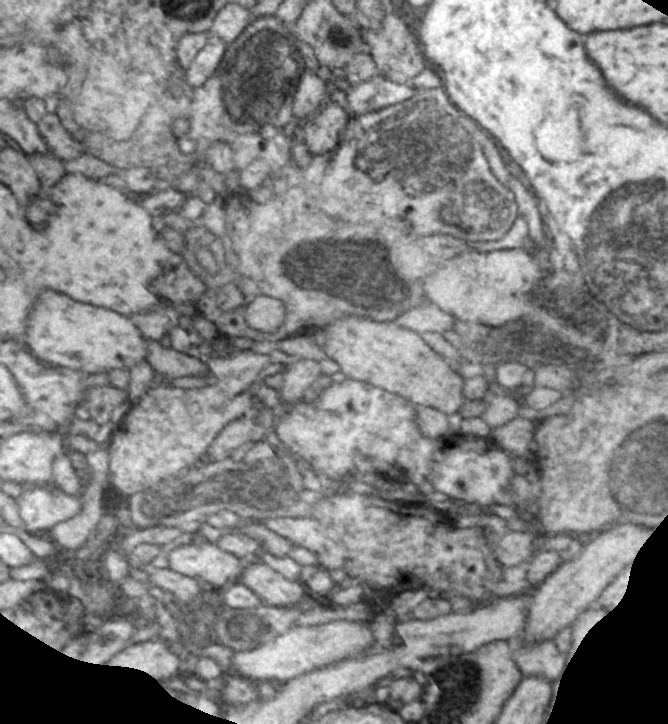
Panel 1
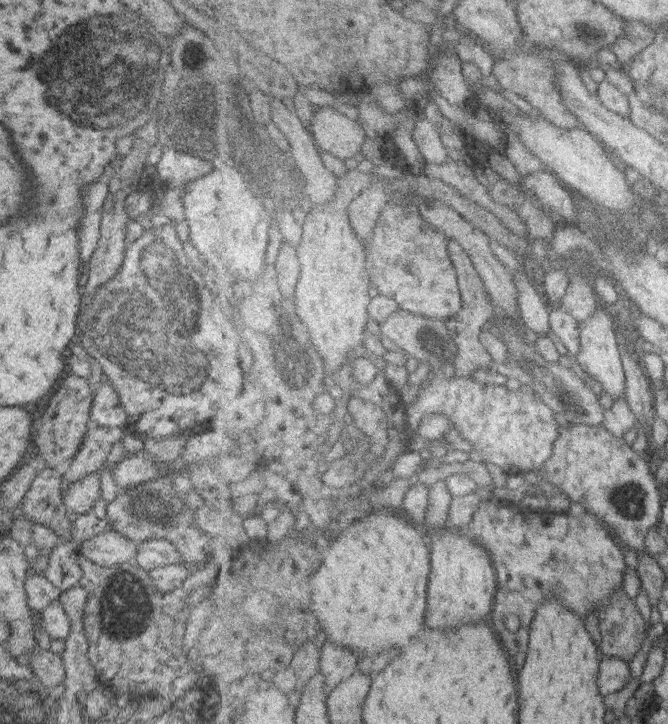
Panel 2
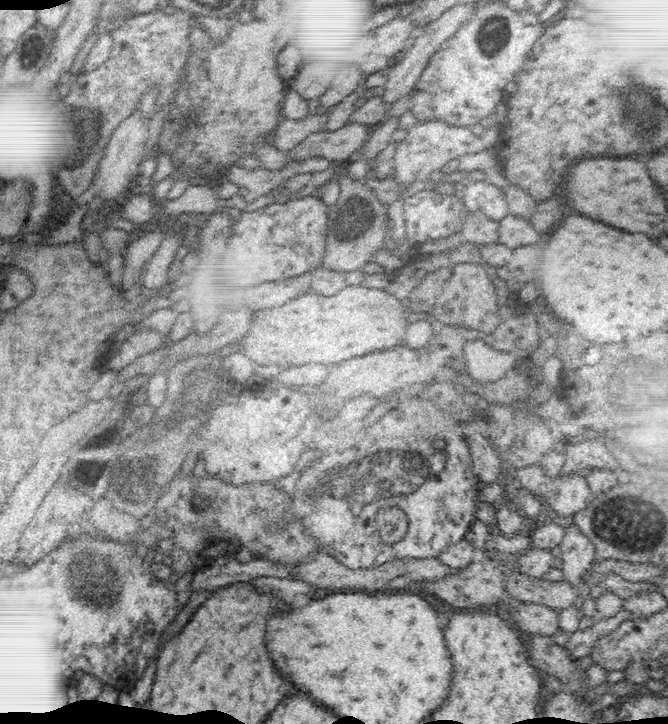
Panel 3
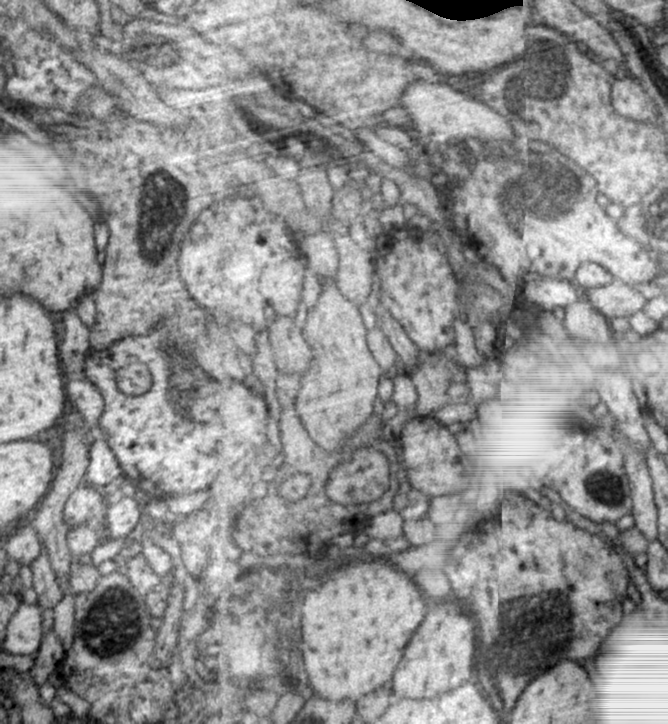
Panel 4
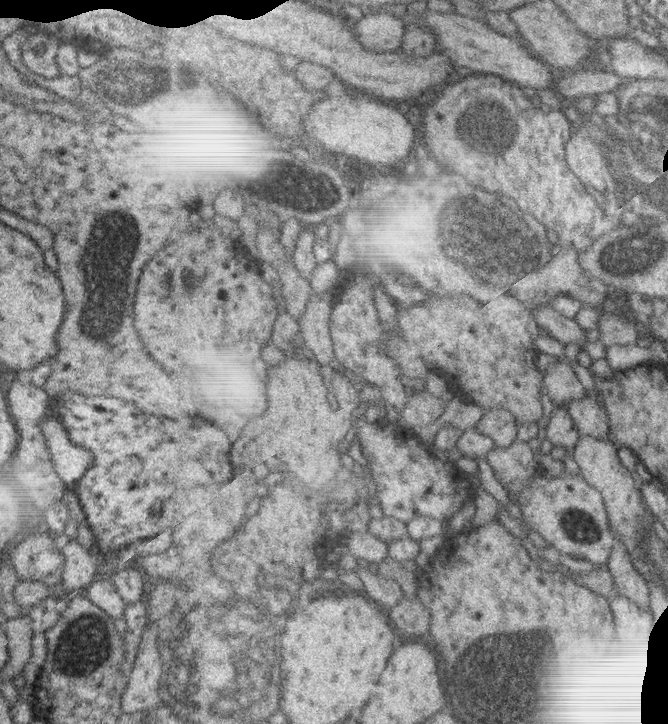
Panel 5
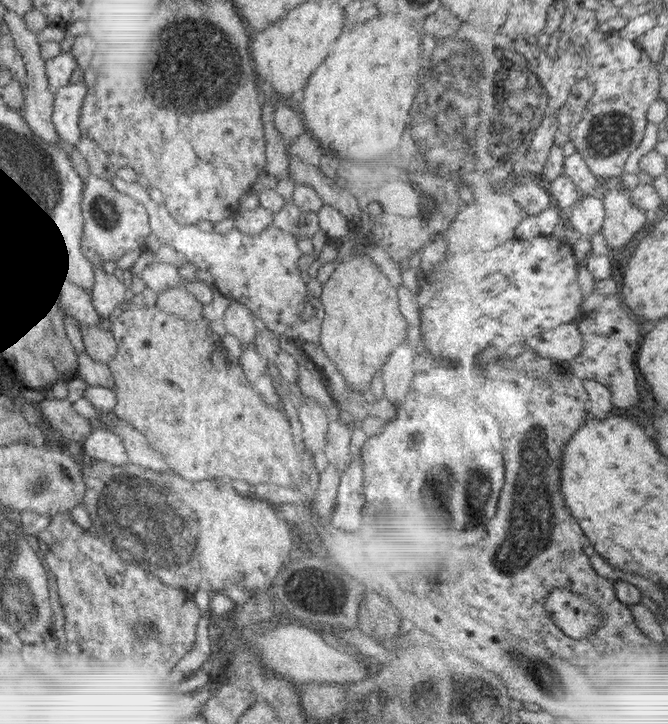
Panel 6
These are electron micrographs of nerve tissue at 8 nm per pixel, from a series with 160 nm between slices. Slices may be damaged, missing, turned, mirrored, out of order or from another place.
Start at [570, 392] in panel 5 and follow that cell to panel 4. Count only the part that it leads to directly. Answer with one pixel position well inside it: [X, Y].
[584, 324]

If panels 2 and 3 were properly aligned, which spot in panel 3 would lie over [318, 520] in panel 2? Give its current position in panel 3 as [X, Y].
[530, 330]

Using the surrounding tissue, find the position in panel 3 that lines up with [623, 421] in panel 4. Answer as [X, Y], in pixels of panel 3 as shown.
[426, 31]

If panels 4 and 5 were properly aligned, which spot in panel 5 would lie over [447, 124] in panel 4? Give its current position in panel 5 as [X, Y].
[400, 152]

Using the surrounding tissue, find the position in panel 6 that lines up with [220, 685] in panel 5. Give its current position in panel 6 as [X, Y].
[471, 89]

